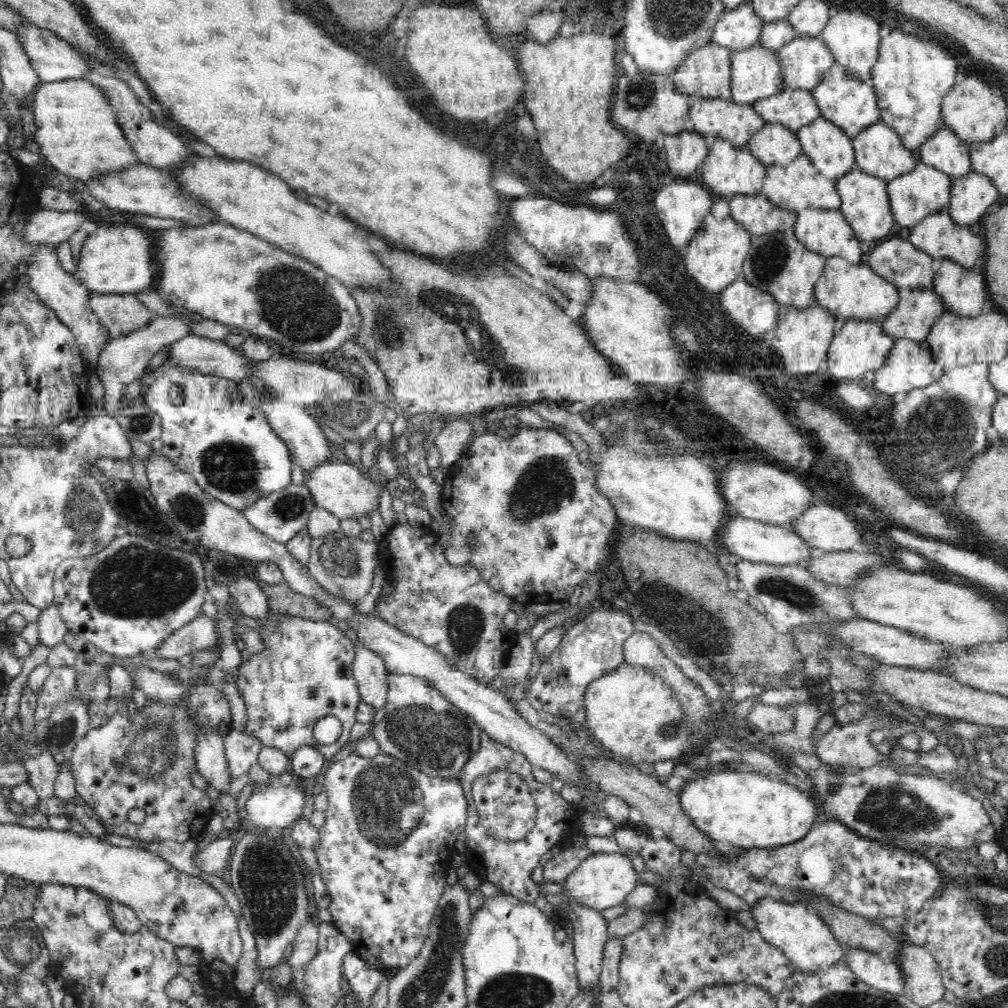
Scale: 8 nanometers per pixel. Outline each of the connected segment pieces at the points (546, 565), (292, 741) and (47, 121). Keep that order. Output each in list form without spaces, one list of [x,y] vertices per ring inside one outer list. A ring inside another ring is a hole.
[[[525,426],[523,430],[520,430],[514,436],[498,436],[498,434],[492,434],[492,432],[488,432],[487,430],[481,430],[476,435],[474,440],[470,442],[470,444],[466,445],[466,450],[462,451],[461,457],[447,468],[446,480],[444,480],[444,486],[441,487],[442,500],[440,504],[442,508],[444,508],[445,512],[450,515],[452,518],[452,522],[450,522],[450,541],[445,546],[446,557],[448,557],[448,561],[452,563],[452,565],[472,565],[476,568],[480,569],[480,573],[483,574],[485,580],[493,586],[497,590],[497,592],[503,592],[506,596],[512,598],[516,603],[520,603],[522,605],[526,604],[545,604],[545,603],[566,603],[568,598],[572,596],[575,591],[575,588],[579,586],[585,578],[592,575],[592,570],[596,570],[596,572],[600,573],[602,565],[609,560],[610,550],[614,549],[614,540],[616,540],[616,536],[618,536],[618,530],[620,530],[620,526],[624,524],[620,524],[620,519],[618,519],[618,513],[616,513],[616,506],[612,504],[612,501],[600,491],[600,487],[598,487],[598,477],[596,477],[596,473],[594,473],[594,469],[592,467],[586,467],[582,462],[580,462],[580,458],[578,458],[578,450],[570,443],[568,440],[568,435],[564,436],[560,434],[560,432],[556,431],[556,429],[546,429],[546,428],[533,428]]]
[[[282,615],[271,616],[266,621],[258,621],[258,633],[265,641],[267,650],[260,655],[252,656],[250,660],[242,662],[238,668],[236,686],[248,712],[246,733],[252,734],[264,743],[264,746],[278,748],[288,756],[300,748],[308,745],[316,748],[327,761],[348,743],[350,731],[357,723],[358,704],[362,702],[357,680],[353,675],[355,649],[352,640],[346,638],[344,631],[326,621],[312,621],[301,617]],[[332,716],[342,723],[342,732],[330,744],[316,741],[314,730],[318,720]]]
[[[70,79],[50,83],[43,83],[38,86],[33,100],[29,104],[37,126],[34,141],[38,144],[40,155],[45,157],[51,168],[56,169],[70,180],[82,180],[84,183],[90,180],[104,179],[111,173],[118,175],[129,169],[142,165],[139,154],[137,154],[131,140],[127,138],[123,126],[119,121],[119,114],[102,87],[92,83],[90,79]]]

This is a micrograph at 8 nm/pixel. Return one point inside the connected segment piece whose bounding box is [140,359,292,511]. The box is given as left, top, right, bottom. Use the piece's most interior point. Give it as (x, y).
(208, 431)

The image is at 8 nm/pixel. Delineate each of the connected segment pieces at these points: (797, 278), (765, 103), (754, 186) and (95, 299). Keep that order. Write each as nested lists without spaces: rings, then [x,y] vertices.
[[[794,227],[756,235],[751,240],[751,250],[744,261],[742,272],[746,279],[760,289],[772,293],[780,305],[812,305],[815,300],[816,282],[820,278],[827,258],[801,244]]]
[[[784,87],[781,92],[754,102],[754,108],[768,124],[784,124],[793,132],[821,117],[815,94],[810,89]]]
[[[713,137],[709,145],[709,153],[703,160],[703,170],[700,180],[704,187],[712,191],[717,199],[729,199],[736,193],[760,193],[767,175],[767,166],[750,151],[747,145],[734,145],[726,137]]]
[[[95,293],[91,294],[90,303],[92,303],[92,309],[98,313],[100,321],[110,329],[110,335],[112,335],[113,339],[140,330],[140,328],[148,326],[153,321],[150,308],[142,300],[138,300],[136,295],[132,293]]]

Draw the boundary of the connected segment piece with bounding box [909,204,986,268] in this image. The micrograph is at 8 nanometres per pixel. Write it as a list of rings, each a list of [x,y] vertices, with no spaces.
[[[945,204],[935,213],[930,213],[920,220],[918,224],[912,226],[909,239],[912,241],[913,246],[930,254],[934,259],[942,260],[942,258],[948,257],[948,259],[958,261],[958,263],[968,268],[974,266],[974,262],[980,256],[984,256],[984,252],[986,252],[982,236],[974,234],[970,225],[959,225],[952,219],[949,204]]]

